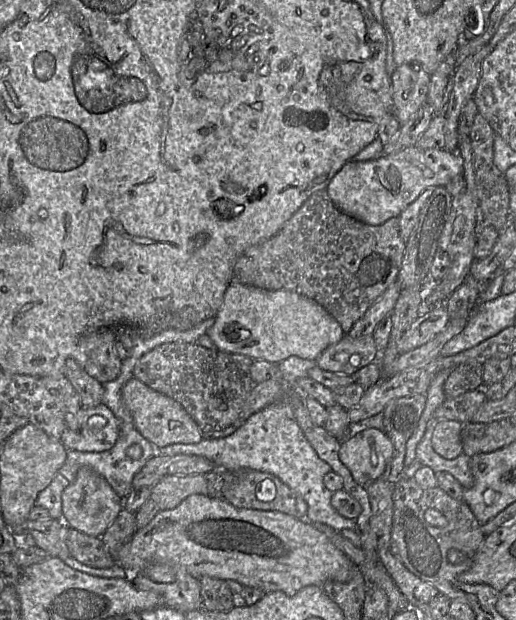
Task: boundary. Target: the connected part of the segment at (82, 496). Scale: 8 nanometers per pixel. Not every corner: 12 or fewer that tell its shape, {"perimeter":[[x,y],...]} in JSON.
{"perimeter":[[81,467],[62,493],[65,524],[101,537],[122,510],[109,483]]}

